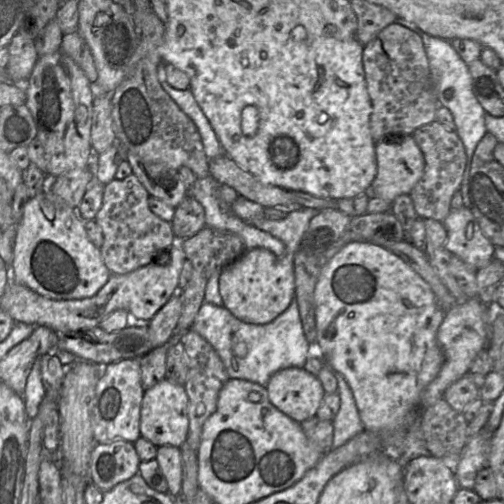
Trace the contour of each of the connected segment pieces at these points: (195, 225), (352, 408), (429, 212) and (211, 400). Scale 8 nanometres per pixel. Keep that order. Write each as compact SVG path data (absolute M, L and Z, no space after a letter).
M186 196L175 208L171 226L176 240L192 237L206 226L203 206L195 198Z
M336 374L338 381L338 394L340 396L340 408L333 420L332 449L345 444L355 435L364 431L353 393L341 374Z
M436 120L417 128L412 136L424 155L425 169L423 176L413 187L409 195L419 218L431 218L442 222L451 210L452 197L456 191L460 190L467 160L464 145L456 131L446 129Z
M189 329L183 335L182 343L187 355L188 365L188 374L184 385L189 398L189 430L186 442L197 453L201 442L203 425L207 418L216 411L219 392L230 377L216 350L197 332Z

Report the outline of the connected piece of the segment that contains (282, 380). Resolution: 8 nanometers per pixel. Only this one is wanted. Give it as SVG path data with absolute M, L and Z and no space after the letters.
M299 367L277 371L265 387L270 402L299 423L316 416L326 394L319 378Z

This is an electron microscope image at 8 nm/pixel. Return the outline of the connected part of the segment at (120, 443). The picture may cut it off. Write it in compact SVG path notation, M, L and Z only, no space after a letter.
M118 439L110 443L95 443L90 455L89 482L102 492L109 491L134 476L140 462L131 442Z

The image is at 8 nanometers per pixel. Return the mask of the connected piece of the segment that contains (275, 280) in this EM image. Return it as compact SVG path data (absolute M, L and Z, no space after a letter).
M265 248L246 250L238 259L223 268L219 292L228 309L237 319L250 324L267 324L281 315L295 296L294 258L276 256Z

